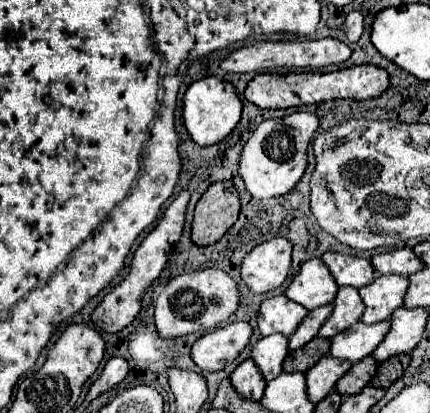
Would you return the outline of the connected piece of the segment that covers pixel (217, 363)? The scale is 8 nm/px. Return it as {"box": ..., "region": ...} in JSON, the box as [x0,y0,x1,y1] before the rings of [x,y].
{"box":[192,321,252,371],"region":[[[244,321],[230,323],[222,329],[206,333],[192,345],[192,361],[202,371],[222,371],[250,343],[252,327]]]}

